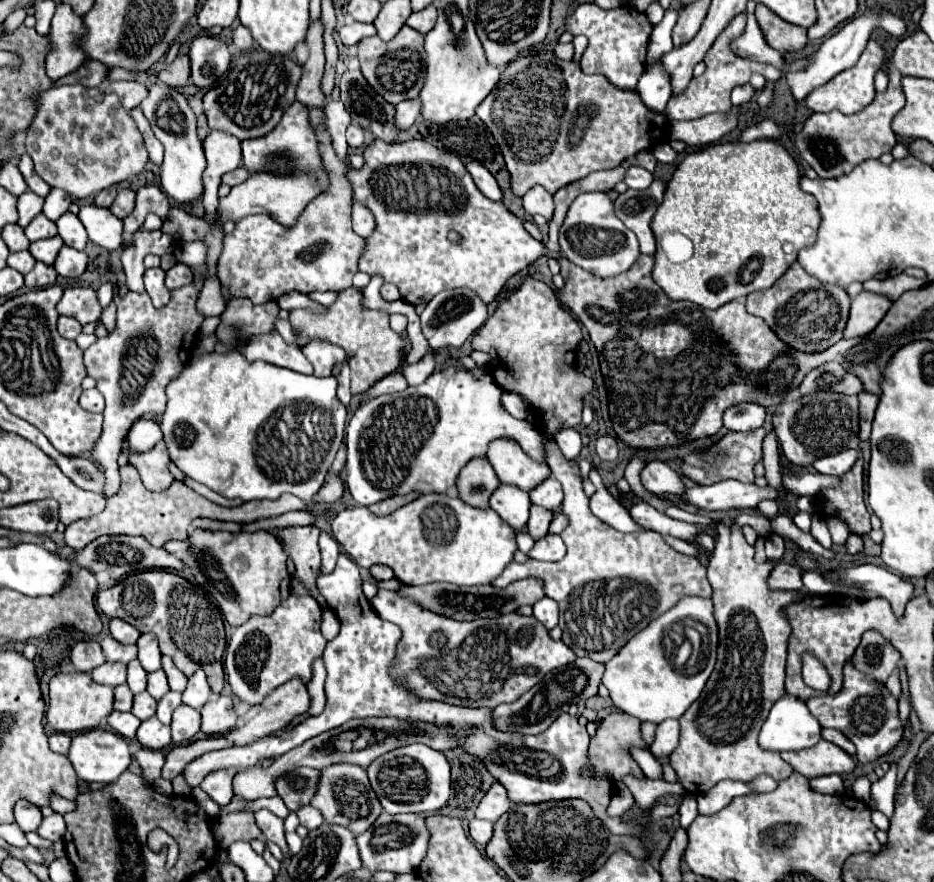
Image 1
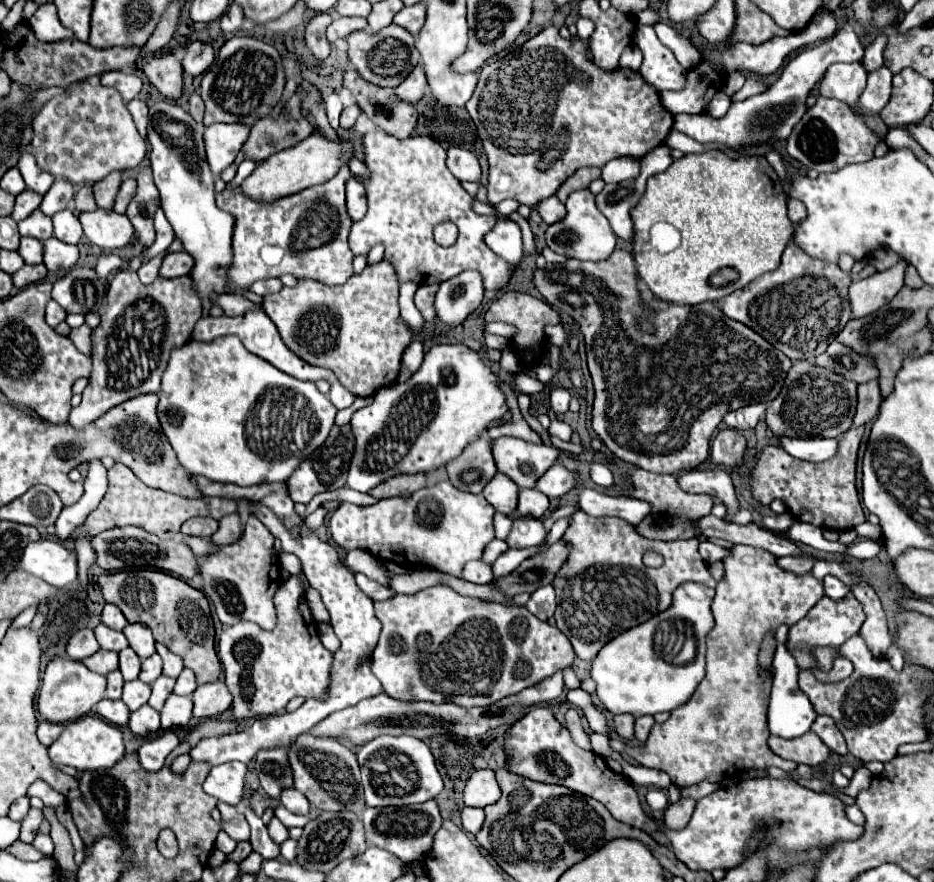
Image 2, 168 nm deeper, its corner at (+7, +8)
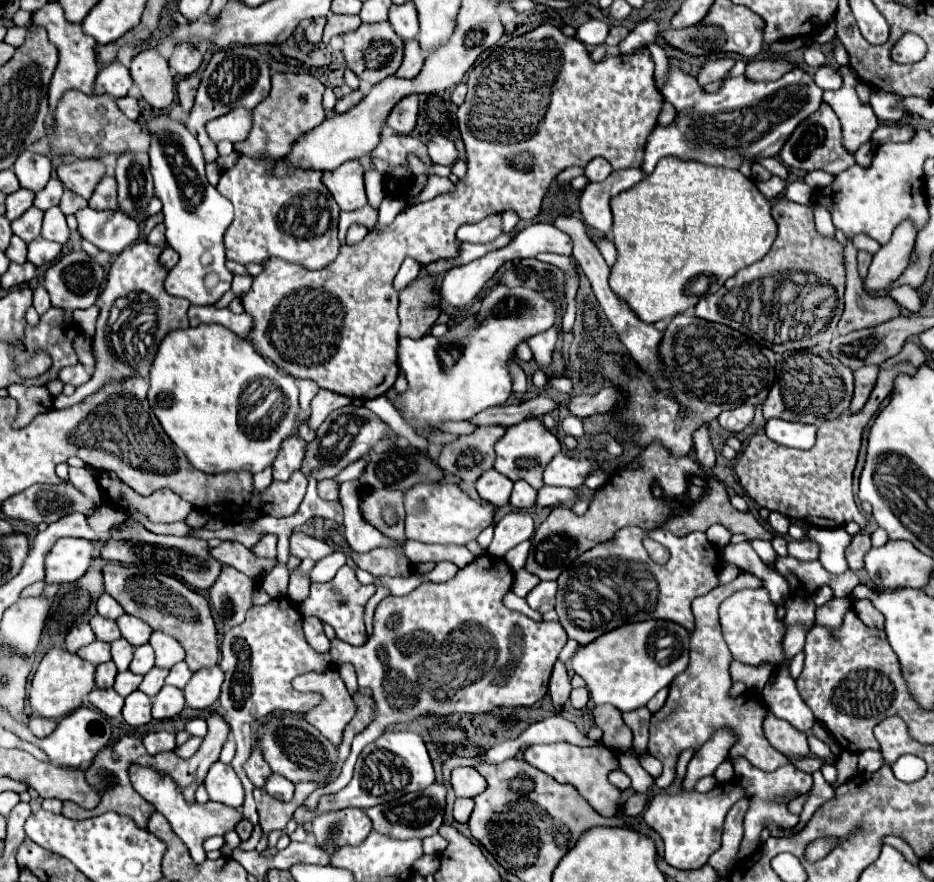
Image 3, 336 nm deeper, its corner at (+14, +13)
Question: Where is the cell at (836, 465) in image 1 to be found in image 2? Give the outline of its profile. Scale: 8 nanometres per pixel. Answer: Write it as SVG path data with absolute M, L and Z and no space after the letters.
M783 439L781 445L789 455L817 463L817 461L833 459L837 455L839 441L837 439Z

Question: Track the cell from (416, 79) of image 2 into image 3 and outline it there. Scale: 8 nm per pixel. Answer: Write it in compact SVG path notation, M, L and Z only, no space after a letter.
M406 40L404 42L404 60L396 72L400 78L414 78L424 64L424 52L420 50L418 40Z

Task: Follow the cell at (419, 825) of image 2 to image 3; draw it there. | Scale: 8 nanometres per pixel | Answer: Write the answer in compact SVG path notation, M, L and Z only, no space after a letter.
M442 772L442 780L434 782L432 786L428 786L426 790L420 792L408 792L402 798L388 802L388 804L380 804L380 806L372 806L366 810L366 814L370 814L370 820L374 824L374 830L380 834L388 834L392 838L400 838L400 840L408 840L408 838L426 838L438 832L438 828L444 822L444 810L446 810L446 786L450 780L450 772Z

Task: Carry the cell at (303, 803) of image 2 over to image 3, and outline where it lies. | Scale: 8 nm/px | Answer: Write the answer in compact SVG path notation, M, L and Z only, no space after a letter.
M272 774L266 780L264 788L266 788L266 792L270 796L274 796L278 800L284 800L284 802L292 800L292 794L294 794L294 784L290 780L286 780L286 778L280 778L280 774Z

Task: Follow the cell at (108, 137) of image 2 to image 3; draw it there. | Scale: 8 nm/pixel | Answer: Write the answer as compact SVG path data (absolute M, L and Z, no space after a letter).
M70 90L60 100L56 114L56 124L48 130L48 144L52 150L70 154L74 158L100 158L106 154L122 154L128 150L132 136L142 132L142 126L122 114L112 96L86 96L78 90Z

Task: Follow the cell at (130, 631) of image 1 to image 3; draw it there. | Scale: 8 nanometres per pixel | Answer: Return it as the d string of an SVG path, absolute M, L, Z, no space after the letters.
M106 592L100 596L96 608L98 608L98 614L100 614L100 616L104 616L104 618L112 618L112 620L116 620L120 614L124 614L122 606L120 606L110 594L106 594Z

